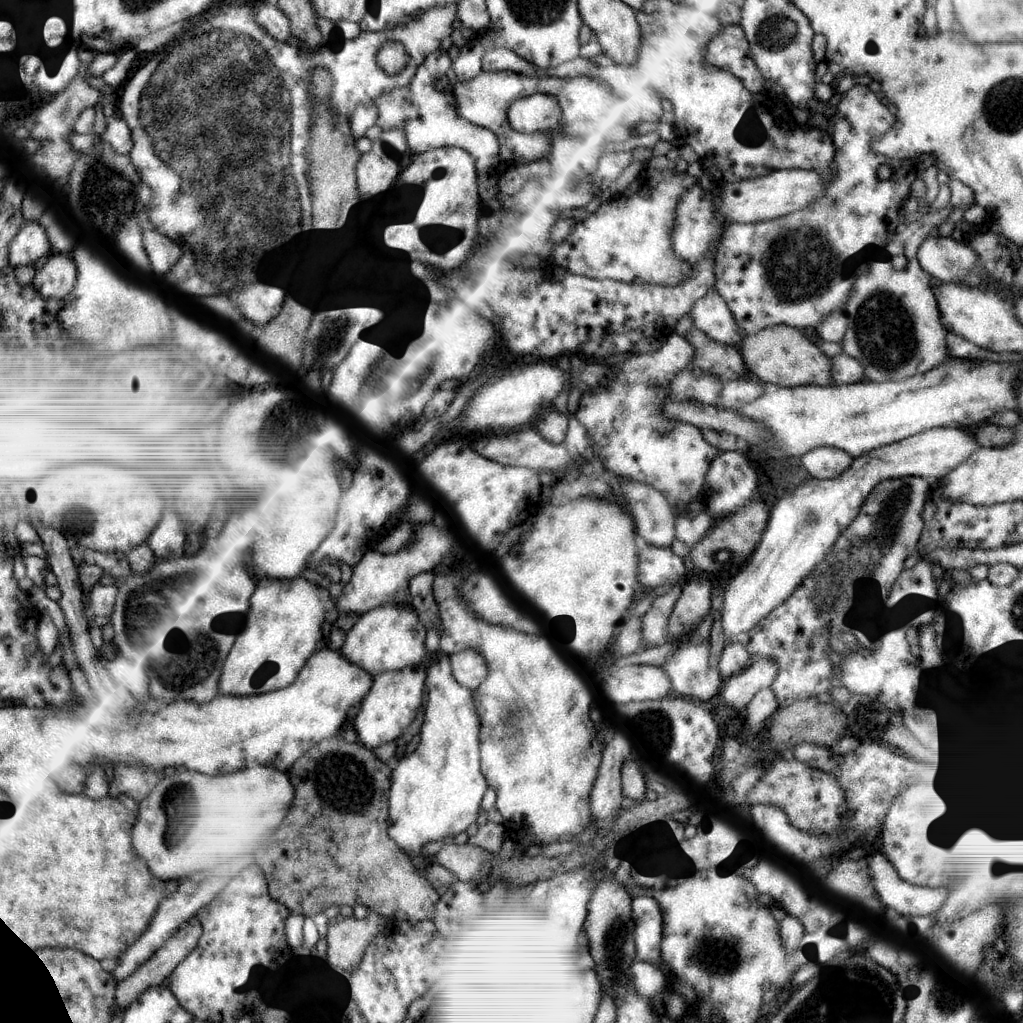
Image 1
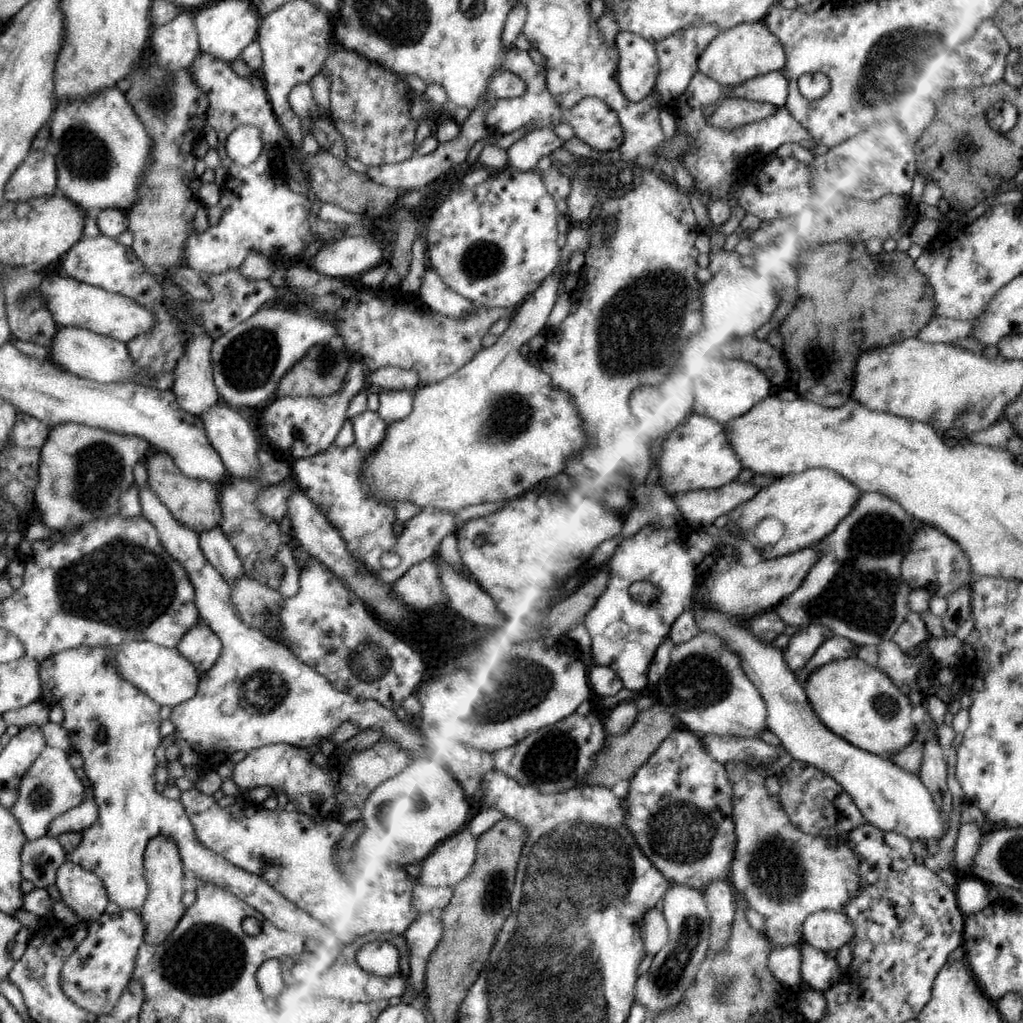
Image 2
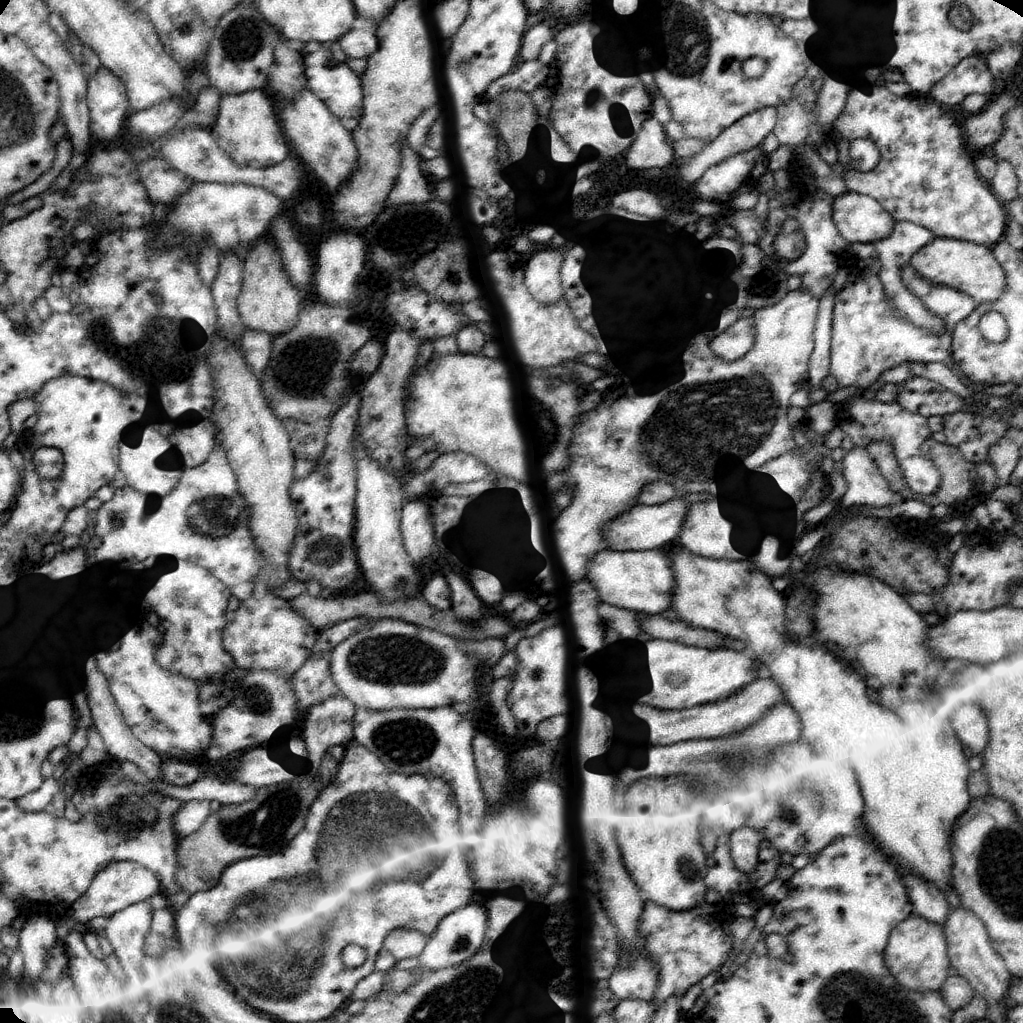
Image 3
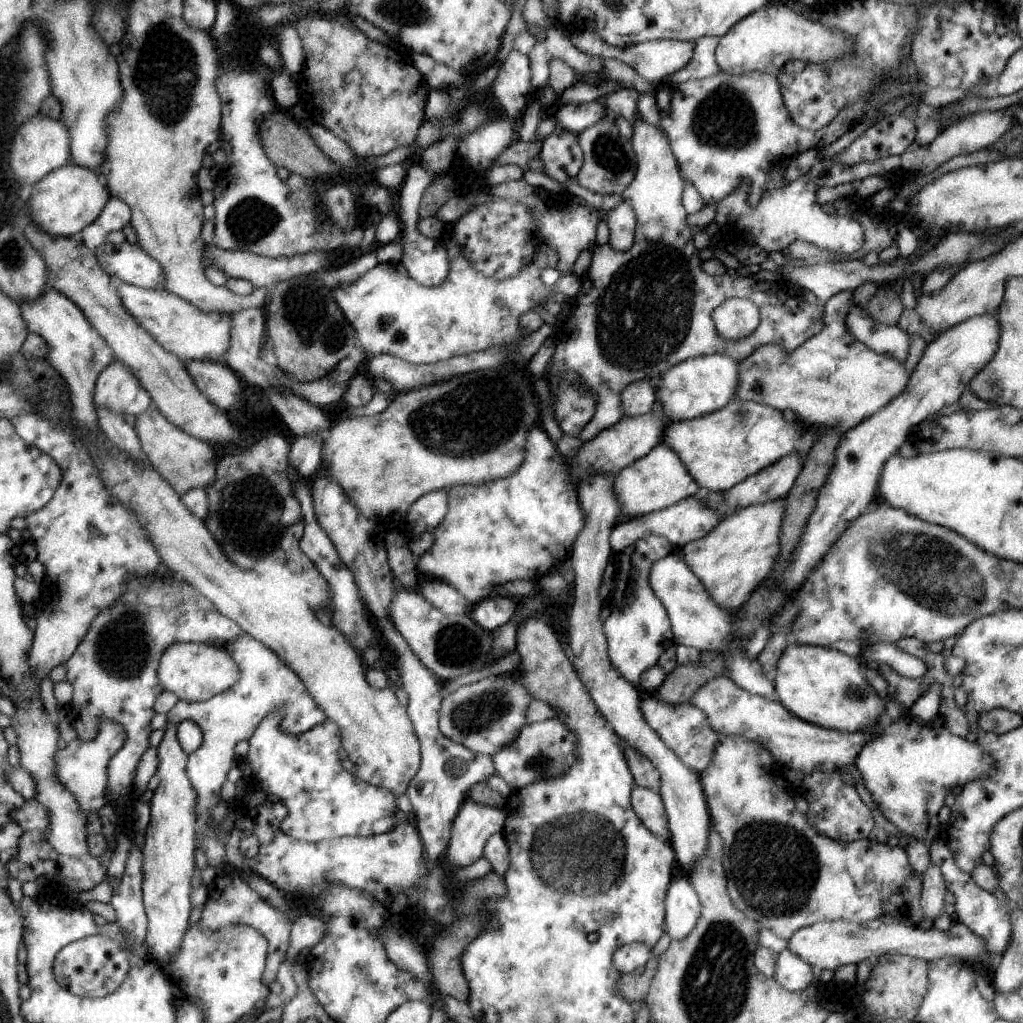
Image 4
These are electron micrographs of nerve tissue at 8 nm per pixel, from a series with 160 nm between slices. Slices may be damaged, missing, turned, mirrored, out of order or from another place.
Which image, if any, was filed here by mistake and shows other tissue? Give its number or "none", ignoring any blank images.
none

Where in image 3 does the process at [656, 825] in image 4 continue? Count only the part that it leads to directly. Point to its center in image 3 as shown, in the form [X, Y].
[436, 742]

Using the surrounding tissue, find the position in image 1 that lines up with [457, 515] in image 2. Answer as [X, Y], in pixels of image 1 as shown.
[547, 500]

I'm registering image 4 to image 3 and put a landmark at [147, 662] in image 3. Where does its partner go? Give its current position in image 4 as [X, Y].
[296, 836]

